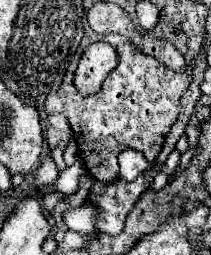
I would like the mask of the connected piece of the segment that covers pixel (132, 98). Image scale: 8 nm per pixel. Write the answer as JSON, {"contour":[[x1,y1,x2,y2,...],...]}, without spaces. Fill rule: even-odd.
{"contour":[[84,21,84,39,72,58,62,87,52,91,44,103,46,115,62,113,66,115,74,139,80,149,86,173,102,183,110,183,118,177,118,153,124,149,140,151,148,163,156,159,162,143,166,139,174,121,180,113,180,97,190,85,190,75,180,75,164,67,158,59,140,53,124,35,98,35],[106,41,118,53,118,65,108,73,102,83,102,89,96,95,80,95,74,87,74,71,78,66,86,43]]}

